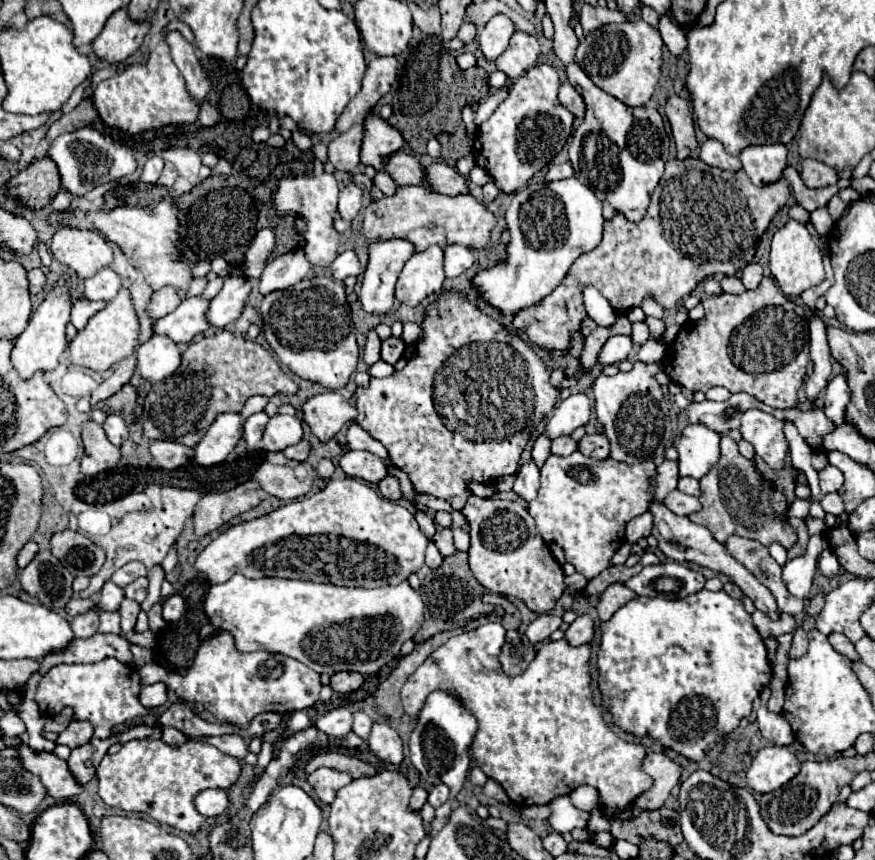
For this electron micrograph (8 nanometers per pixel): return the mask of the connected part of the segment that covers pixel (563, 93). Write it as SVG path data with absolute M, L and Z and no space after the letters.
M563 83L559 89L559 103L569 109L575 117L583 117L585 115L585 103L583 97L579 95L579 91L575 91L575 87L571 87L569 83Z

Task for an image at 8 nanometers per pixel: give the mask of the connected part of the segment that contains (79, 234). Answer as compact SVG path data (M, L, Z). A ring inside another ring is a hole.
M59 227L53 233L51 253L61 265L67 265L79 277L95 275L95 271L109 267L113 259L113 251L103 237L75 227Z

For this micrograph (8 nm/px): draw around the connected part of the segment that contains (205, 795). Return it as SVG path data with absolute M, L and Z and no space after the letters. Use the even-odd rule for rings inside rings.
M203 789L195 795L195 809L203 817L217 817L229 805L227 793L223 789Z

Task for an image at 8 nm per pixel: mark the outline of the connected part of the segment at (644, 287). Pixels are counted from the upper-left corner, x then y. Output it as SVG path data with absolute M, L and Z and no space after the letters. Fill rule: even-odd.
M687 157L683 161L667 161L665 173L651 195L647 215L639 223L631 223L617 213L613 221L605 223L603 241L599 243L599 247L579 255L563 283L547 299L543 299L539 307L519 311L513 317L513 327L525 333L531 343L551 351L555 359L563 359L573 345L573 333L581 331L581 321L587 317L587 311L581 305L581 289L587 285L597 287L617 313L627 313L633 307L641 307L643 297L647 295L651 295L663 309L673 309L675 303L681 301L681 297L689 295L705 277L717 273L737 275L745 265L749 265L755 255L759 237L765 233L775 213L783 205L787 205L787 199L787 179L781 179L771 187L757 187L747 179L743 171L723 171L717 167L709 167L701 159L693 157Z

